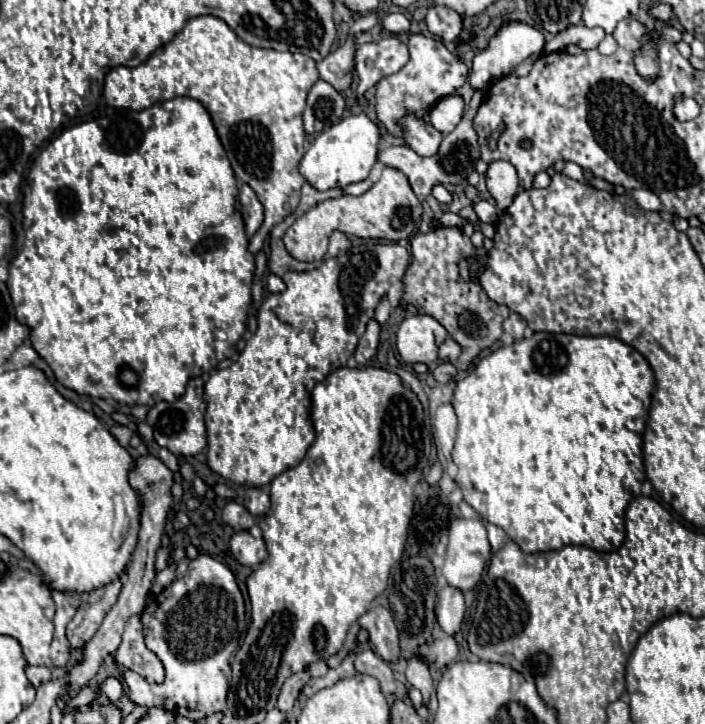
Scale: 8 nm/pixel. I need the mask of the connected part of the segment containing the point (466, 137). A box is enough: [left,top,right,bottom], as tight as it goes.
[378,105,480,199]

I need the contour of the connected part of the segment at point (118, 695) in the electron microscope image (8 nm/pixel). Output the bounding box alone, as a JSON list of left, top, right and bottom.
[100,677,126,701]

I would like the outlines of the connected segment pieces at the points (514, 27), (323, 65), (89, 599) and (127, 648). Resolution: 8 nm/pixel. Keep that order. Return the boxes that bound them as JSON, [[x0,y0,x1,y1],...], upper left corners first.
[[468,23,544,91],[316,37,356,93],[66,579,122,651],[116,615,164,683]]

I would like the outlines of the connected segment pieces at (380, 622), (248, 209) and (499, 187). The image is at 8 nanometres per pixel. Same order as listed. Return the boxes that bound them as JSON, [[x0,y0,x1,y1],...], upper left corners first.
[[358,607,400,661],[240,185,262,239],[486,161,518,209]]

